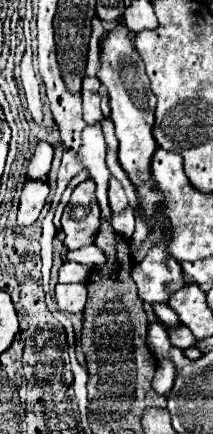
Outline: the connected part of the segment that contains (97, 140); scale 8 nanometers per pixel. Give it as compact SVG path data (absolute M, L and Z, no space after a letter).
M86 126L82 130L82 146L80 146L80 162L84 170L90 174L90 178L96 182L96 200L102 210L102 218L106 222L112 222L112 210L108 204L108 180L110 172L106 166L106 154L108 146L104 140L104 132L100 126Z

